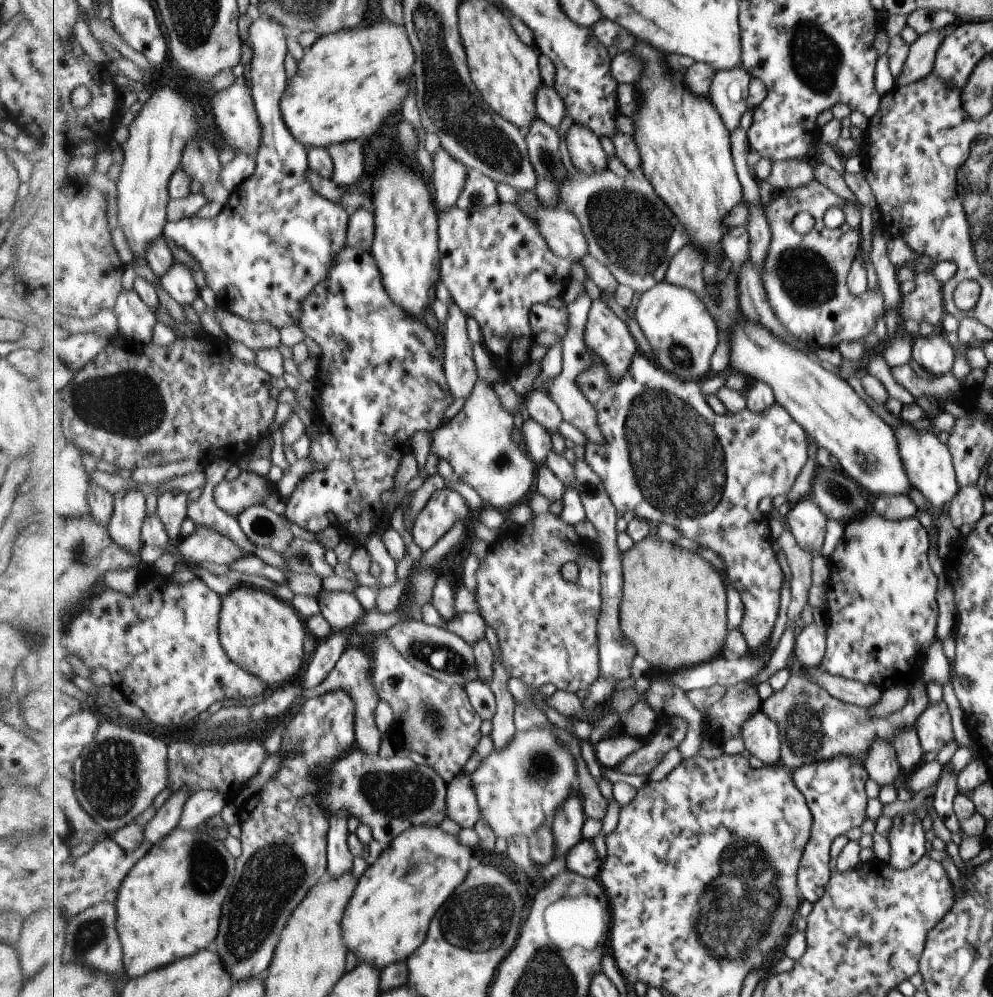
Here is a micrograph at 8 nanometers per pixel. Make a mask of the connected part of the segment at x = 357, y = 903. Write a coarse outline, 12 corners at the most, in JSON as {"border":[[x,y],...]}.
{"border":[[407,830],[358,880],[348,951],[383,972],[425,942],[474,848]]}

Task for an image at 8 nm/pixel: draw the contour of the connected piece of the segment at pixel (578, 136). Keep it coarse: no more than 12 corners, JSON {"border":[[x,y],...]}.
{"border":[[573,123],[564,141],[572,164],[595,175],[608,170],[602,140]]}

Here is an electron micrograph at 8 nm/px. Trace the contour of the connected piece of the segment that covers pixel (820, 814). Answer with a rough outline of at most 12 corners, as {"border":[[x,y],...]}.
{"border":[[839,756],[794,770],[810,806],[798,871],[812,905],[829,880],[829,844],[861,827],[863,759]]}

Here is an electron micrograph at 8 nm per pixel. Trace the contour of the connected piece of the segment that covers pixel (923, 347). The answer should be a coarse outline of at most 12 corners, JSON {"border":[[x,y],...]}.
{"border":[[944,334],[918,335],[910,358],[933,377],[951,371],[955,354]]}

